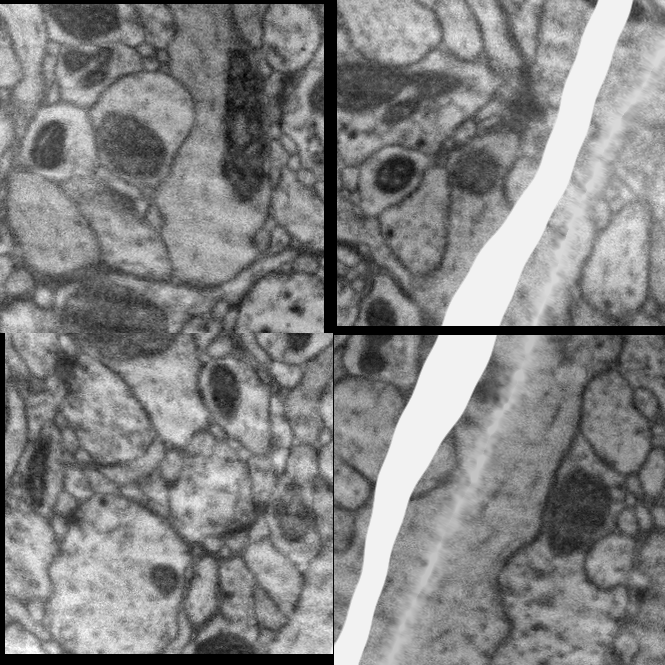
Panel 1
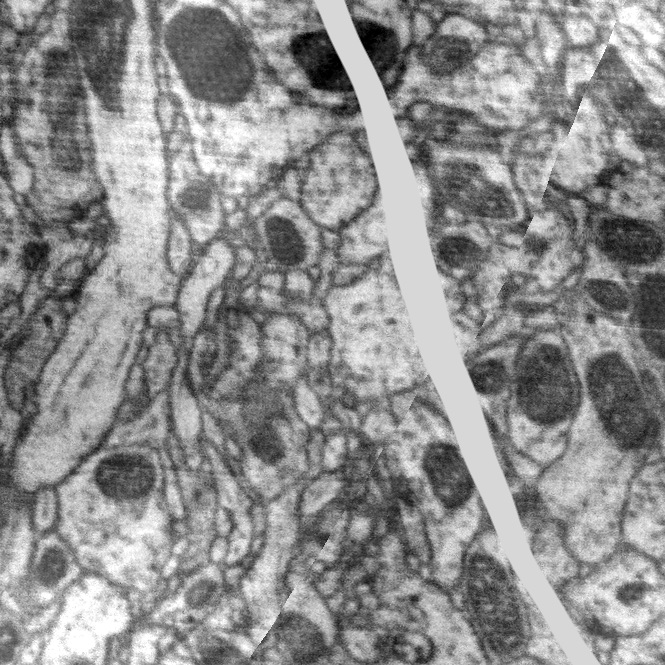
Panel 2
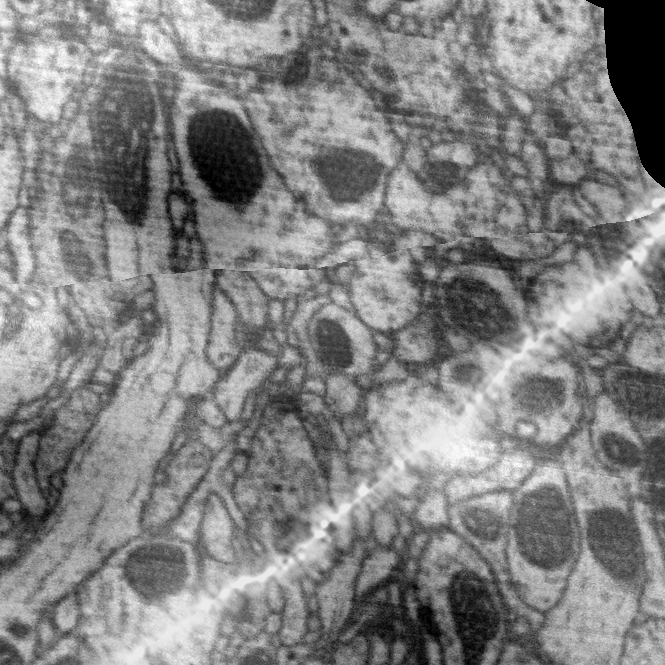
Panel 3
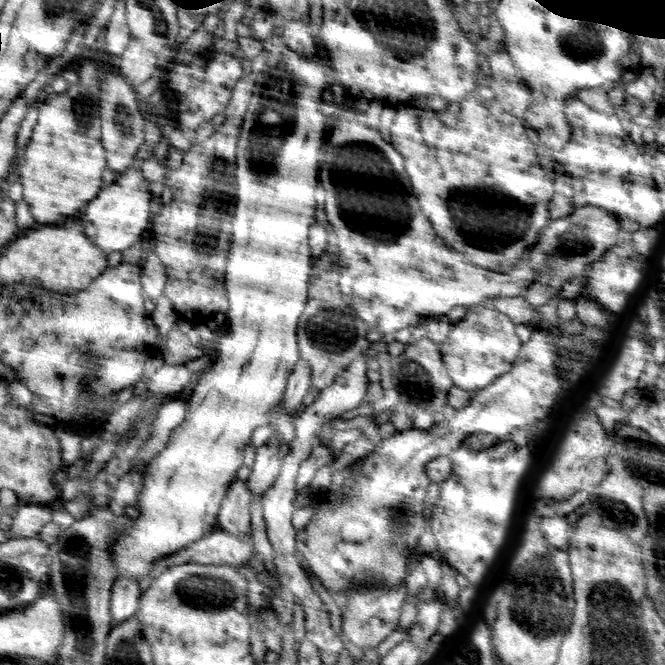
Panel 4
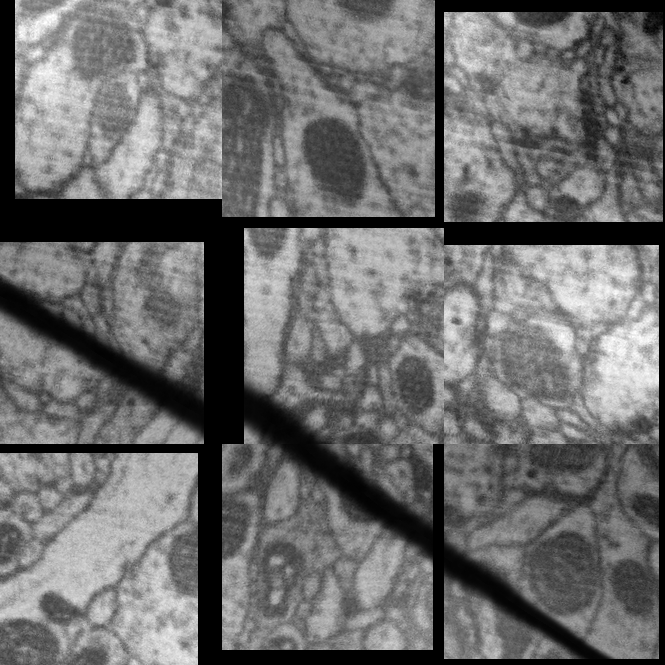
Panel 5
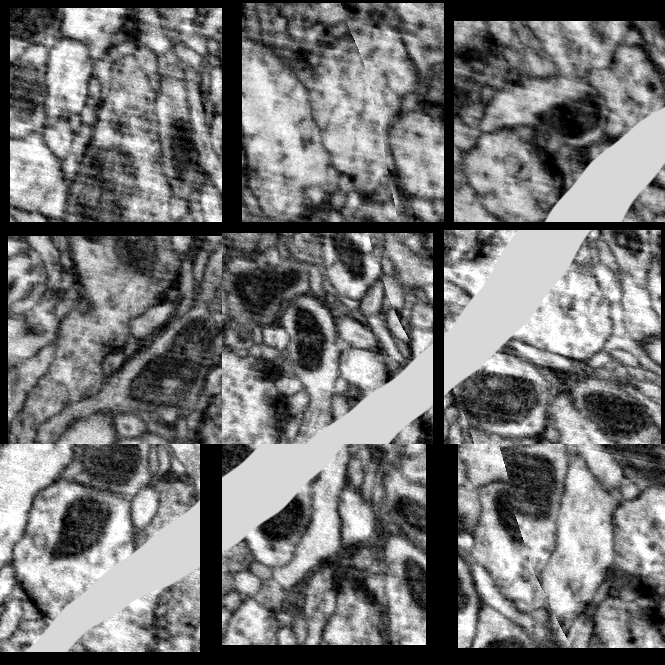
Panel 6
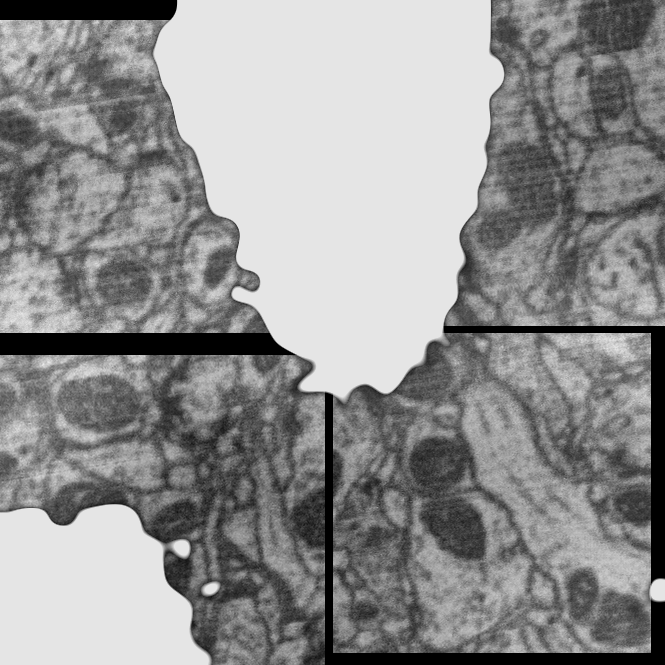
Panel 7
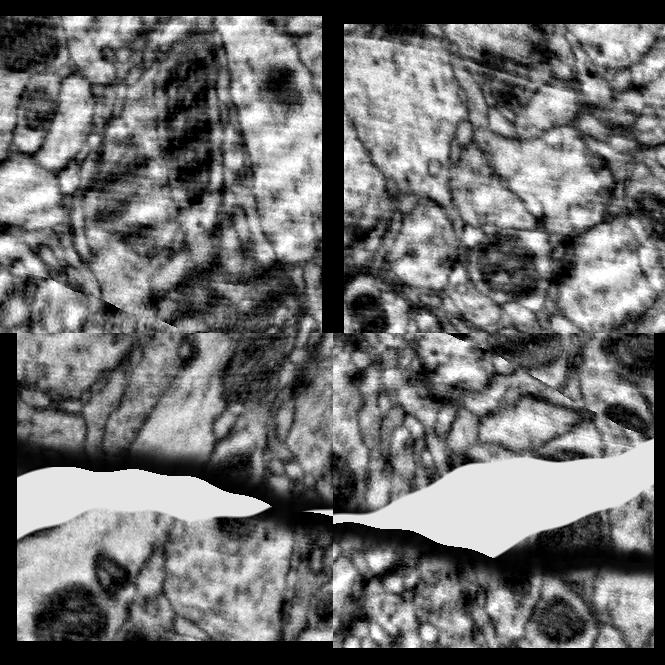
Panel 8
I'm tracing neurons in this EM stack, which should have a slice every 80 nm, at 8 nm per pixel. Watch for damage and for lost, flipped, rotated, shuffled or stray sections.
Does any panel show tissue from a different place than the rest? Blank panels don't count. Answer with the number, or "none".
1

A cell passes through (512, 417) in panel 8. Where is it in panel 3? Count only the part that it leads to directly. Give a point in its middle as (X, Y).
(515, 466)

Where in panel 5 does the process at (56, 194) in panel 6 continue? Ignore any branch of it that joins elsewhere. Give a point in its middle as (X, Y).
(43, 264)

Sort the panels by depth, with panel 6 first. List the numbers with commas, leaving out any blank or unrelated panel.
6, 7, 8, 5, 3, 2, 4

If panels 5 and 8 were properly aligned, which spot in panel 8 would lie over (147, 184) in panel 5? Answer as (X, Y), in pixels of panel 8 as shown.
(77, 164)

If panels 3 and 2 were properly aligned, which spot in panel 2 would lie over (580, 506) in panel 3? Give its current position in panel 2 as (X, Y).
(580, 356)

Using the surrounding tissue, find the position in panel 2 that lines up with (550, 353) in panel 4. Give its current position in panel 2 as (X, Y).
(434, 165)

